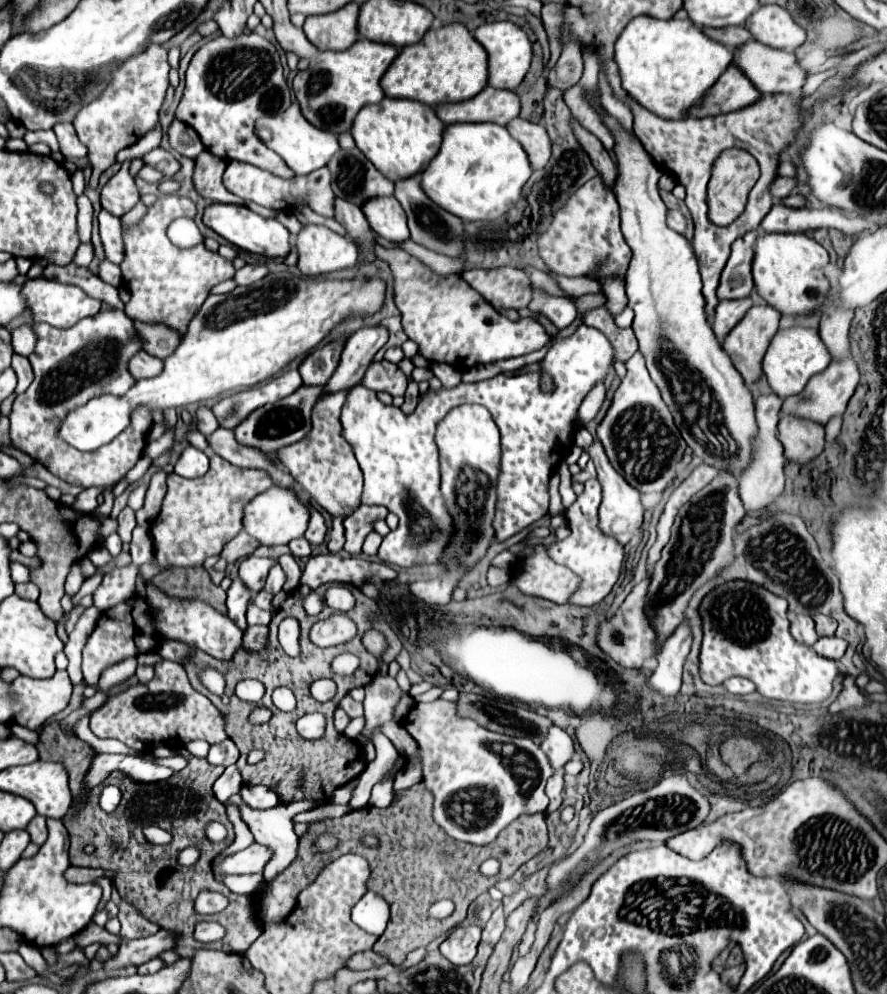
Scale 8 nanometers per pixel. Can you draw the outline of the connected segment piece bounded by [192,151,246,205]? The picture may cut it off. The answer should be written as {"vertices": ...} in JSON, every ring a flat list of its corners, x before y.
{"vertices":[[202,151,196,157,196,167,194,167,194,175,192,175,194,189,198,191,198,195,202,195,202,197,206,197,210,201,246,205,240,197,232,195,222,185,222,171,224,171,224,167,226,167,226,159,216,157,210,151]]}

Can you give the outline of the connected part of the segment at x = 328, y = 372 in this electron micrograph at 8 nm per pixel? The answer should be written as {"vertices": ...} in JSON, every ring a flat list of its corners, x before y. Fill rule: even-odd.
{"vertices":[[338,339,322,349,312,351,300,365,300,375,304,385,326,385,326,381,336,371,342,349,344,349,344,339]]}

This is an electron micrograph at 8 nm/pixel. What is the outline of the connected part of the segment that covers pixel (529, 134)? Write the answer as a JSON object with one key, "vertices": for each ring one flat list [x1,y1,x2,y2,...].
{"vertices":[[516,117,514,121,510,121,510,125,506,125,506,129,526,149,532,169,542,169,548,163,552,153,552,141,542,123,530,123]]}

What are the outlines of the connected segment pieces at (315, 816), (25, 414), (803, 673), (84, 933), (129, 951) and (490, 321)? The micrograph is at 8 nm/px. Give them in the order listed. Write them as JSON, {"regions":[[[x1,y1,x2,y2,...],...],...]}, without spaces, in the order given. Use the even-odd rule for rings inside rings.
{"regions":[[[323,804,319,807,294,815,294,823,317,823,328,818,341,817,350,811,349,805]],[[108,309,82,319,70,329,56,329,46,323,34,325,34,333,38,333,38,341,28,359,34,371,34,381,12,403,8,431,10,447,34,457,52,475,70,485,86,489,118,483,146,449,148,431,152,427,152,417,146,405,138,405,130,417,130,425,110,445,96,449,96,453,80,453,72,445,66,445,58,437,58,429,70,409,76,409,102,393,116,393,122,397,130,387,134,387,136,379,128,371,128,361,142,349,142,339,138,339,134,321,130,321,124,311]],[[730,581,716,587,700,605,704,623,704,641,700,651,700,677,708,685,720,685,730,677,746,677,754,681,756,689,768,699,782,699,790,703,822,703,830,691,832,681,838,675,836,661,818,657,812,647,800,645,790,635,788,625,788,601,748,581]],[[95,923,89,924,86,928,80,931,75,937,77,946,82,948,92,944,100,943,103,945,116,944,119,945,120,939,118,936,108,933,104,927,100,927]],[[160,929,156,935,146,939,134,939,134,941,122,941,118,955,110,957,106,961,106,969,118,969,126,965,142,965,154,957,158,957,164,951,172,951,176,945,174,933,168,933,166,929]],[[374,243,374,255,388,261,394,273,394,303,404,313,404,333,418,343,418,353,432,363,440,361,456,369,468,369,476,363,494,363,538,351,550,341,538,321,520,319,514,323,496,313,462,275,438,275,398,247,386,249]]]}

